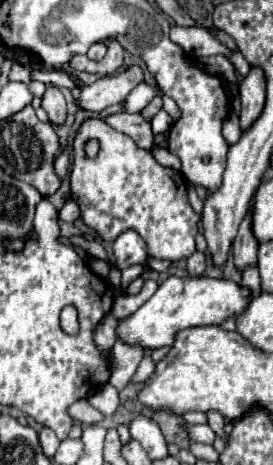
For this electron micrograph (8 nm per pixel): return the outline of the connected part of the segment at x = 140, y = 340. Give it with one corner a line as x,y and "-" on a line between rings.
169,276
165,282
159,284
157,292
137,312
117,322
115,334
117,334
117,340
121,340
127,346
157,350
163,346
171,346
177,330
221,324
233,314
239,316
247,308
249,300
251,300
249,292
231,280

